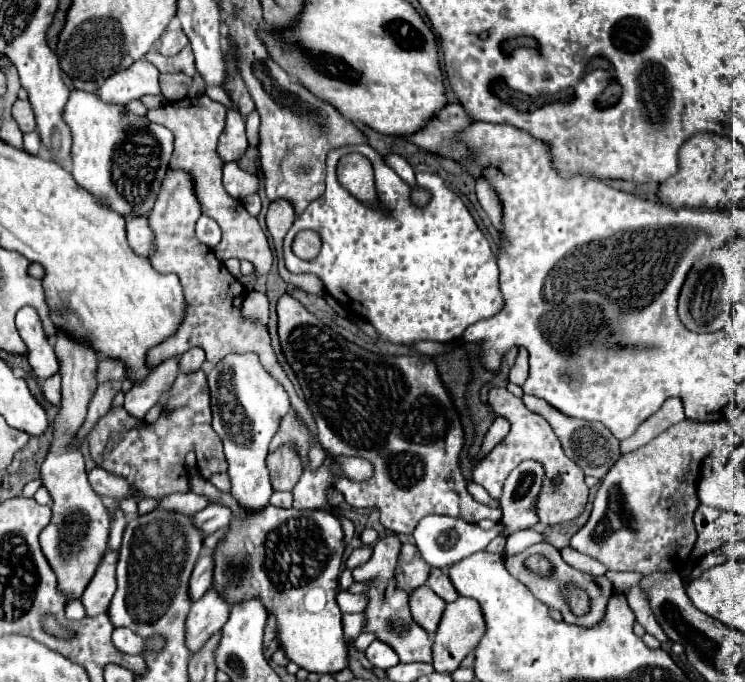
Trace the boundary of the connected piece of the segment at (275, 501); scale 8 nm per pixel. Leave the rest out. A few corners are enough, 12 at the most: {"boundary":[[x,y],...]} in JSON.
{"boundary":[[273,492],[271,504],[289,508],[291,492]]}

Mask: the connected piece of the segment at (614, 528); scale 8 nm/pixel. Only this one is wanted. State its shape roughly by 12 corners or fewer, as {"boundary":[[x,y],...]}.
{"boundary":[[725,420],[623,454],[571,548],[607,570],[683,570],[703,458]]}

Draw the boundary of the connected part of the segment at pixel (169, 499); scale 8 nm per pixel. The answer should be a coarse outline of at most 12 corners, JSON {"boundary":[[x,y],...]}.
{"boundary":[[187,492],[169,494],[159,508],[197,514],[209,498]]}

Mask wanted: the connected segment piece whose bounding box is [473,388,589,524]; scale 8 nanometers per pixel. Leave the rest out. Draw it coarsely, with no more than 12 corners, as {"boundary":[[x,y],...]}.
{"boundary":[[493,388],[511,430],[473,470],[495,500],[523,460],[543,462],[543,524],[577,518],[589,496],[583,470],[553,428],[521,398]]}

